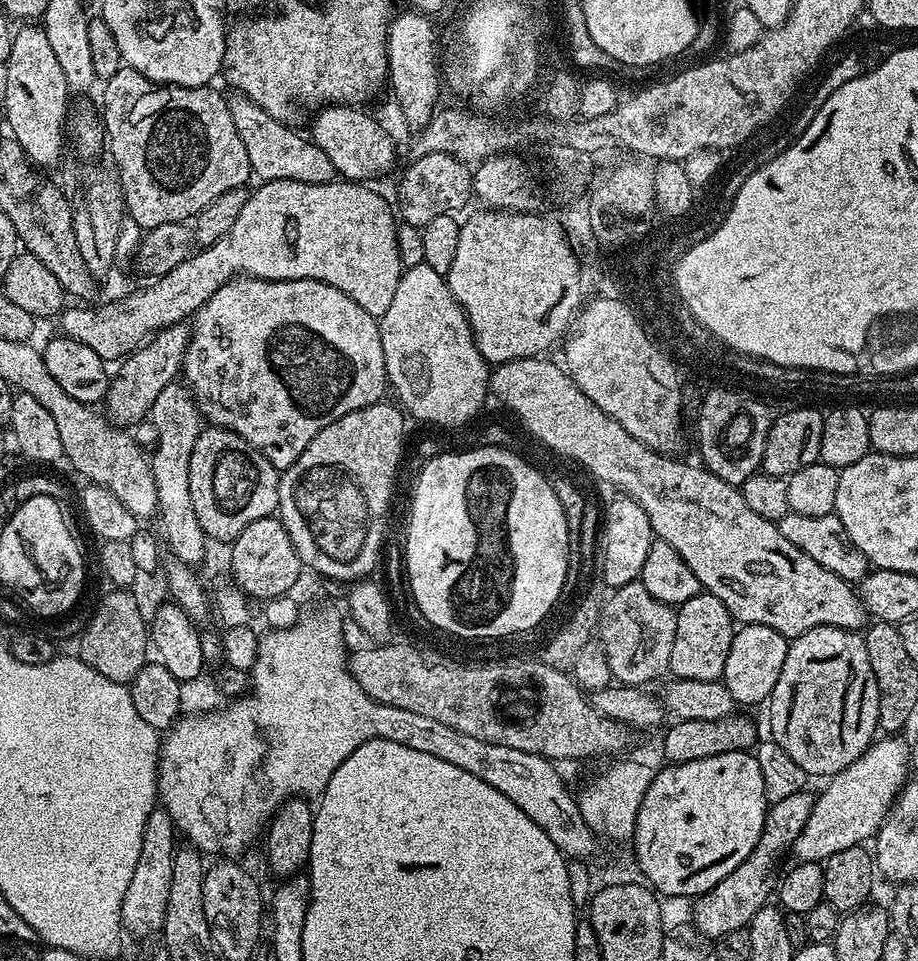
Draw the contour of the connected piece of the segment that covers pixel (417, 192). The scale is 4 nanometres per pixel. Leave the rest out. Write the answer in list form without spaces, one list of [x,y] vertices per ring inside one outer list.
[[[427,152],[424,156],[416,156],[413,161],[405,170],[404,181],[400,184],[398,216],[403,223],[422,230],[433,218],[459,213],[459,208],[466,207],[468,199],[473,199],[473,169],[464,161],[441,152]]]

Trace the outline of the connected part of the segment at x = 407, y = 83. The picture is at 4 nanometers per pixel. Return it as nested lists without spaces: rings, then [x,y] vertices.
[[[415,10],[397,11],[388,24],[388,47],[392,55],[388,57],[388,70],[394,75],[396,88],[403,101],[404,113],[409,123],[425,123],[428,112],[432,111],[432,100],[436,94],[436,68],[433,67],[433,41],[431,32],[433,21],[425,13]]]

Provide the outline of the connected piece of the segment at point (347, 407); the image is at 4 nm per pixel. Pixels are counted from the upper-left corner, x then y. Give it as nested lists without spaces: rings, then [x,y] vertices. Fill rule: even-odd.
[[[234,278],[230,283],[223,284],[196,311],[194,323],[190,328],[190,339],[184,355],[182,376],[192,393],[192,399],[196,402],[197,411],[209,425],[225,428],[246,438],[246,442],[250,442],[250,446],[254,446],[260,451],[278,470],[289,468],[298,458],[298,454],[302,454],[302,450],[307,444],[322,429],[330,426],[330,422],[334,422],[354,410],[362,410],[371,404],[379,404],[385,399],[384,388],[386,392],[389,382],[386,374],[386,362],[382,354],[382,338],[377,317],[366,314],[366,310],[362,310],[362,306],[358,306],[358,302],[354,302],[354,298],[342,294],[342,290],[329,284],[323,284],[320,280]]]

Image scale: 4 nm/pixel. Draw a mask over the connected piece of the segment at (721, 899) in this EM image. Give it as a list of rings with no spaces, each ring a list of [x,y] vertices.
[[[805,790],[798,794],[789,794],[782,798],[782,802],[774,802],[768,805],[768,813],[762,826],[762,834],[750,850],[746,862],[738,866],[718,886],[701,896],[695,897],[692,908],[691,923],[700,931],[701,936],[719,938],[730,934],[739,928],[747,928],[749,922],[773,899],[778,888],[778,872],[776,876],[776,859],[783,852],[787,853],[792,844],[802,834],[802,826],[806,826],[806,818],[810,818],[810,810],[814,810],[816,796],[811,791]]]

